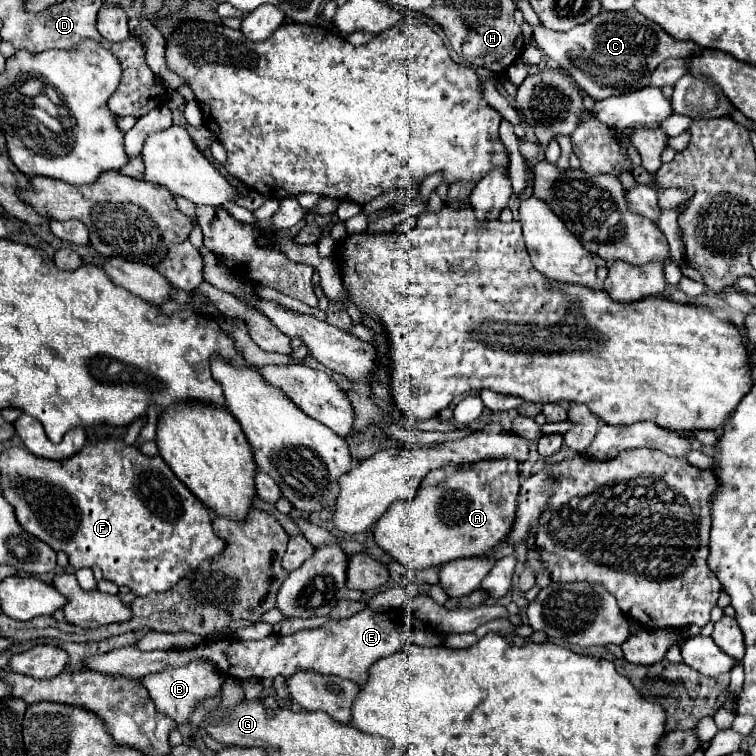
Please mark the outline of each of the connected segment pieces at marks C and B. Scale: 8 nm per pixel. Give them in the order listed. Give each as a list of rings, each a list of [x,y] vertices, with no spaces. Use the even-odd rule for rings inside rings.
[[[600,10],[592,20],[568,32],[554,32],[544,26],[534,26],[532,32],[536,46],[566,70],[588,96],[594,96],[594,100],[640,90],[648,86],[650,74],[660,62],[668,58],[686,58],[696,52],[696,44],[692,40],[684,42],[672,38],[636,10]]]
[[[192,660],[184,666],[168,666],[160,672],[152,672],[140,678],[140,684],[144,684],[144,688],[150,692],[150,698],[154,700],[154,706],[158,712],[164,712],[166,716],[172,716],[172,720],[176,720],[178,724],[184,724],[198,702],[218,692],[218,688],[222,686],[222,680],[224,678],[220,674],[220,668],[216,668],[206,660]]]

